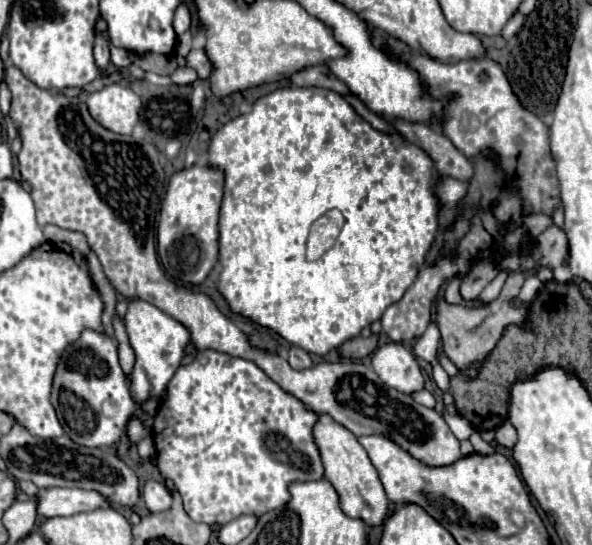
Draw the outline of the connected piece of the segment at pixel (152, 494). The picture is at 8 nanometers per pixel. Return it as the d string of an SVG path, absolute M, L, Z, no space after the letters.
M148 480L144 484L142 498L144 498L144 504L150 512L164 512L172 504L172 496L170 496L168 488L160 482L154 482L154 480Z

